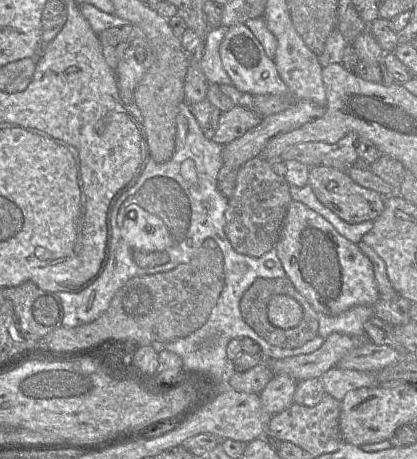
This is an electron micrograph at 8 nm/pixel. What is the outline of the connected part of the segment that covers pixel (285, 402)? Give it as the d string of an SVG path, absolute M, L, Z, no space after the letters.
M288 374L275 375L259 394L263 408L270 415L276 415L289 408L293 403L293 395L297 384Z

